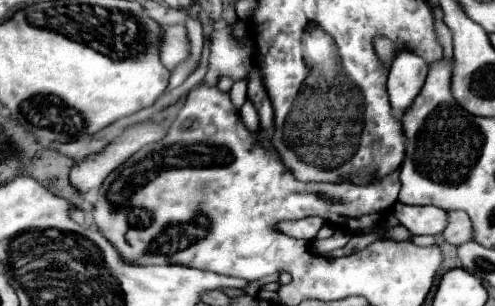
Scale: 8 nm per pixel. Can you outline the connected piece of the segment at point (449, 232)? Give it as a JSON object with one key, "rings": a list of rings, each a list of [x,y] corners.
{"rings":[[[460,210],[458,212],[450,212],[450,224],[442,232],[442,236],[446,238],[446,242],[450,242],[454,246],[470,242],[474,238],[470,218],[464,212],[460,212]]]}

